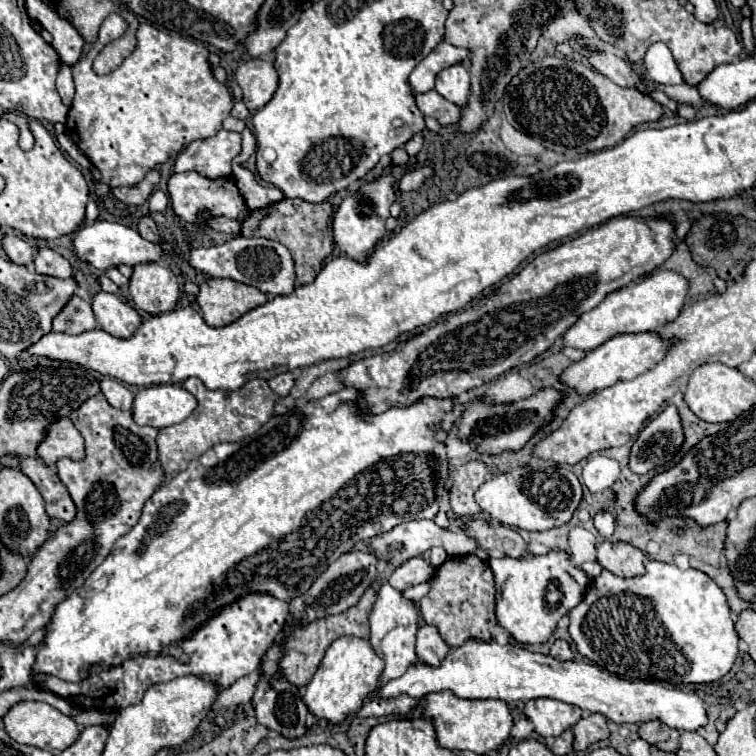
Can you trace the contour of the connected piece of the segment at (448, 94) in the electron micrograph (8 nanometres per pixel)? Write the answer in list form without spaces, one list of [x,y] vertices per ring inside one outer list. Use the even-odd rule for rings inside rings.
[[[454,64],[442,70],[436,78],[436,90],[456,106],[464,106],[470,90],[470,72],[464,64]]]

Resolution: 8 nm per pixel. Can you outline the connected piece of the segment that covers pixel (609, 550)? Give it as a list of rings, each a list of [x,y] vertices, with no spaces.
[[[604,540],[602,544],[598,544],[596,560],[612,574],[624,576],[624,578],[640,576],[646,572],[646,568],[644,568],[646,554],[628,542]]]

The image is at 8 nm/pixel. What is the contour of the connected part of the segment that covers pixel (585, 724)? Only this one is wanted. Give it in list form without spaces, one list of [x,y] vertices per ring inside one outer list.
[[[588,714],[584,718],[580,718],[574,726],[574,750],[576,752],[584,752],[592,742],[604,740],[610,736],[608,726],[606,726],[606,718],[602,718],[602,714]]]

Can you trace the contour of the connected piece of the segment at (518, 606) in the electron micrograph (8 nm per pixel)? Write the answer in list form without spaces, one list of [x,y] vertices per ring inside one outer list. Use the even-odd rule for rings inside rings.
[[[550,550],[542,556],[490,558],[488,564],[496,578],[496,618],[520,644],[546,642],[556,622],[584,598],[590,584],[588,574],[574,566],[564,550]]]

